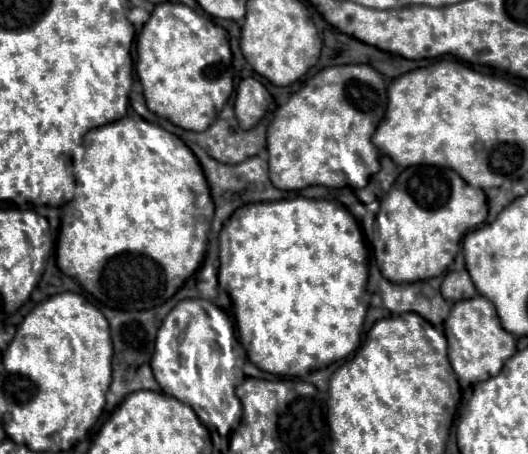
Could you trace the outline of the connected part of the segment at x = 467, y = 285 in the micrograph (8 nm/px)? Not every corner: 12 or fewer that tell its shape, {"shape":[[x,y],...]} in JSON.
{"shape":[[449,271],[441,295],[449,301],[475,297],[467,271]]}

